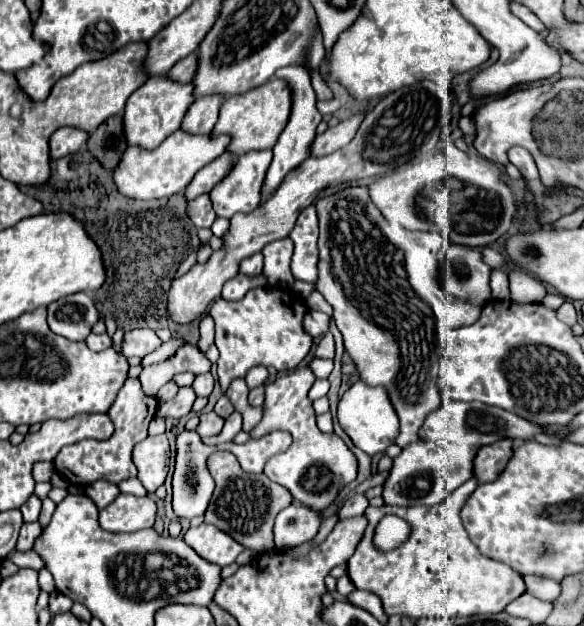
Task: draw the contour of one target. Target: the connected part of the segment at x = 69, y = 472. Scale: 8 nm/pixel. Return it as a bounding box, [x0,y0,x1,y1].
[55,379,157,487]

